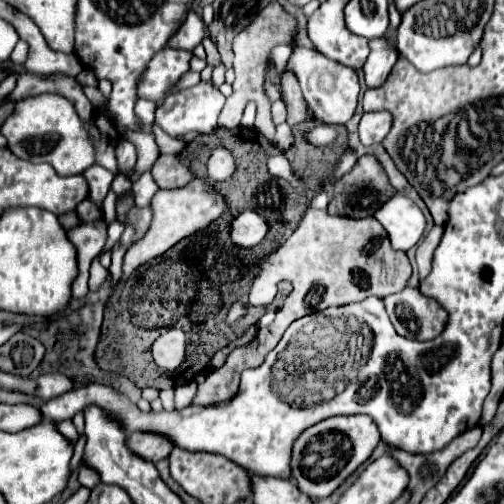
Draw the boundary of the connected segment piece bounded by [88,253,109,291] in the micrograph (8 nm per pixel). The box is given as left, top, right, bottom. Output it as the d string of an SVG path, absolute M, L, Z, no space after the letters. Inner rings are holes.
M99 253L92 261L90 266L90 277L88 281L88 287L91 291L97 291L97 289L104 283L109 277L108 269L103 269L104 267L100 264L100 255Z

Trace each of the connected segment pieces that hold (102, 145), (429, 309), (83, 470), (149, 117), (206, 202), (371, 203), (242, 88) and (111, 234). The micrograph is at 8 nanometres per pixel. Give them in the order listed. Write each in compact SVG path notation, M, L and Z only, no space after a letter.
M43 93L27 97L15 103L13 113L1 125L1 133L7 137L7 147L19 159L31 163L49 163L59 175L79 175L87 167L99 163L101 167L117 173L117 129L107 111L95 111L91 121L83 123L73 103L61 95Z
M405 287L399 293L387 295L383 301L389 319L399 335L417 341L429 341L445 329L445 309L433 299L423 297L419 289Z
M79 465L79 483L85 485L87 489L93 489L99 483L99 475L95 475L95 471L91 471L89 467Z
M137 101L137 103L135 103L135 113L137 113L137 117L139 117L141 123L143 123L143 131L151 133L151 123L153 123L153 119L155 119L155 103Z
M191 179L185 187L179 187L179 189L169 189L169 191L159 189L151 199L151 209L153 209L153 219L147 233L139 241L135 241L123 257L122 270L123 277L126 279L149 259L163 255L183 237L189 237L191 233L205 229L211 221L215 221L225 211L225 201L203 179Z
M363 155L363 157L357 159L351 173L347 173L339 181L335 181L333 199L327 207L327 213L329 215L339 215L339 217L353 217L353 219L371 217L393 195L395 195L395 189L391 187L383 167L379 165L379 161L373 155Z
M277 1L269 3L255 15L255 19L233 39L233 69L235 69L235 83L233 83L233 95L227 99L218 119L218 126L233 129L240 126L243 112L247 101L255 101L257 105L257 119L265 117L265 139L273 139L273 121L271 121L271 101L265 99L265 79L263 79L263 69L265 61L273 49L273 45L281 43L295 43L295 19L287 15Z
M118 221L110 223L107 227L107 241L101 252L111 250L113 245L119 241L124 229L125 225L123 223L119 223Z

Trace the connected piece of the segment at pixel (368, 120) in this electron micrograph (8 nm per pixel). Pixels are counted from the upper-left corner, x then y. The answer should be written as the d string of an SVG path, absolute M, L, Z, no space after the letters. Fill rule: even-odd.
M387 111L363 113L359 123L359 139L363 145L381 143L391 129L391 115Z

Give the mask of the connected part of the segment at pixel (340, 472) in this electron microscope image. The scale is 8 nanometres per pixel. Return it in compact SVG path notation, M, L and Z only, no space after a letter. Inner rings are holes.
M343 415L343 417L329 417L311 427L307 427L299 439L295 439L291 449L291 475L297 479L297 487L309 495L311 499L325 499L329 497L377 447L381 441L377 425L367 415Z

